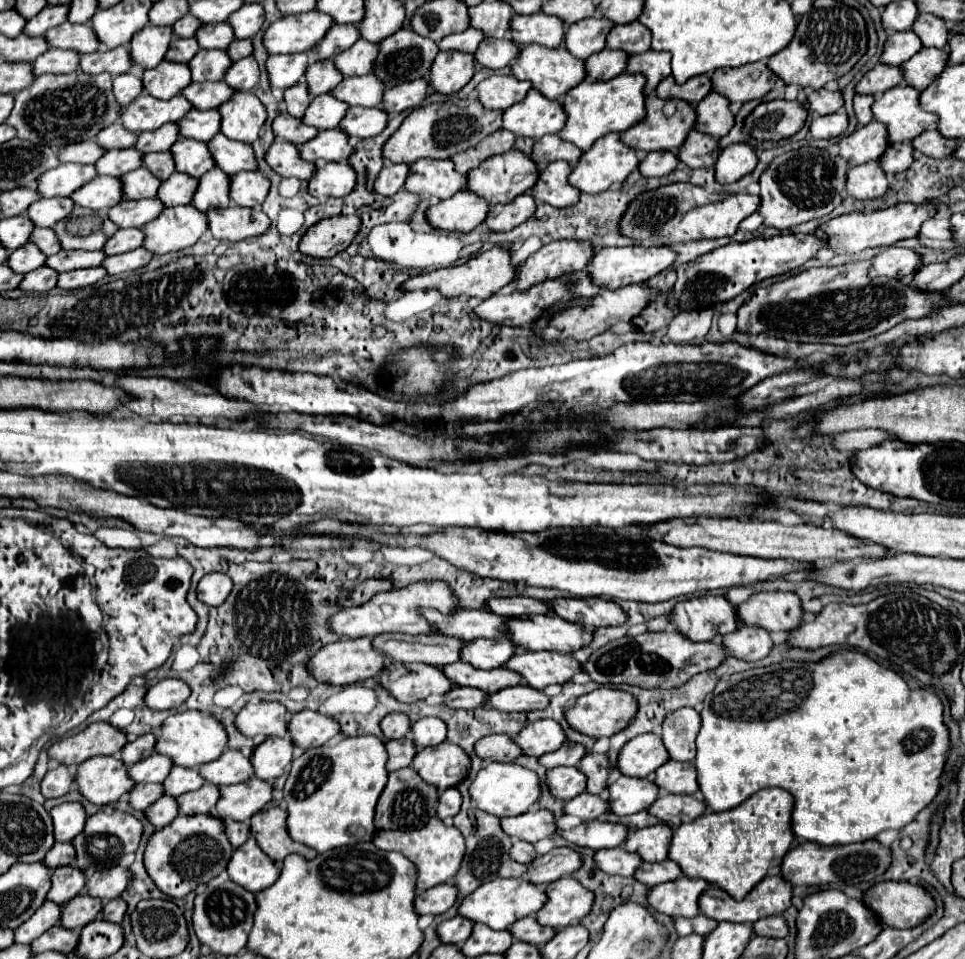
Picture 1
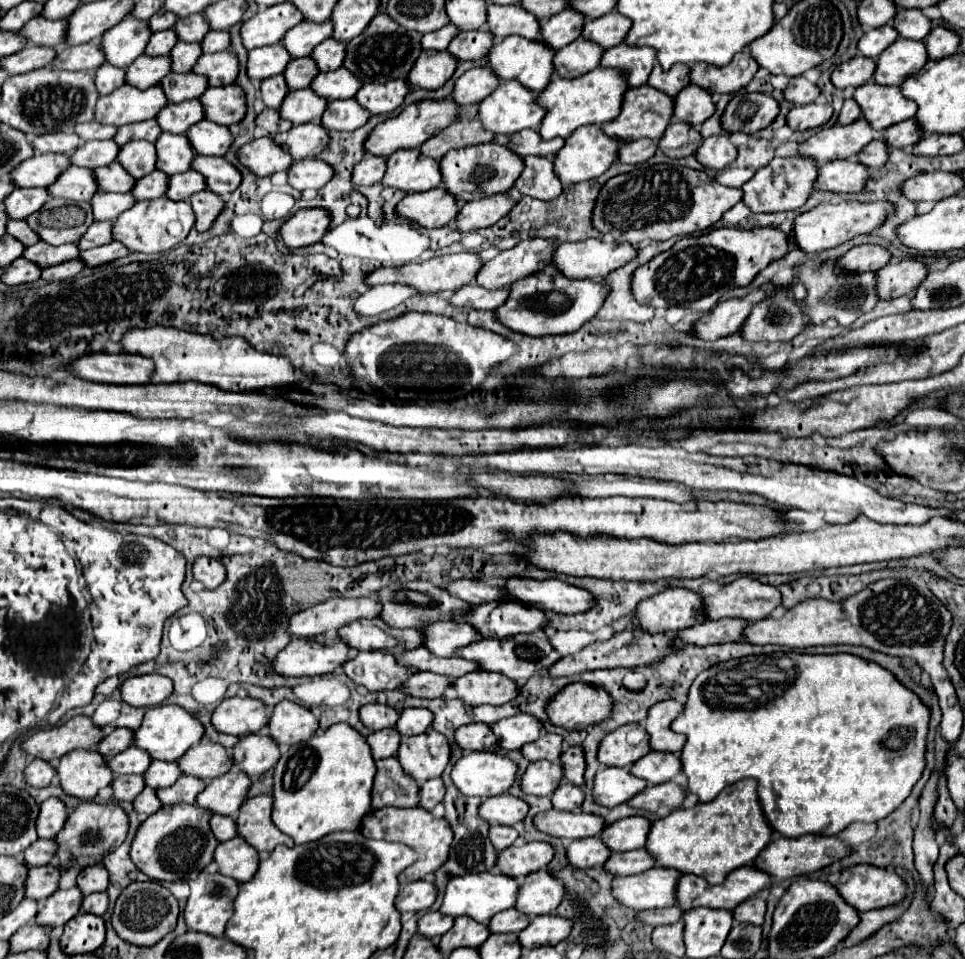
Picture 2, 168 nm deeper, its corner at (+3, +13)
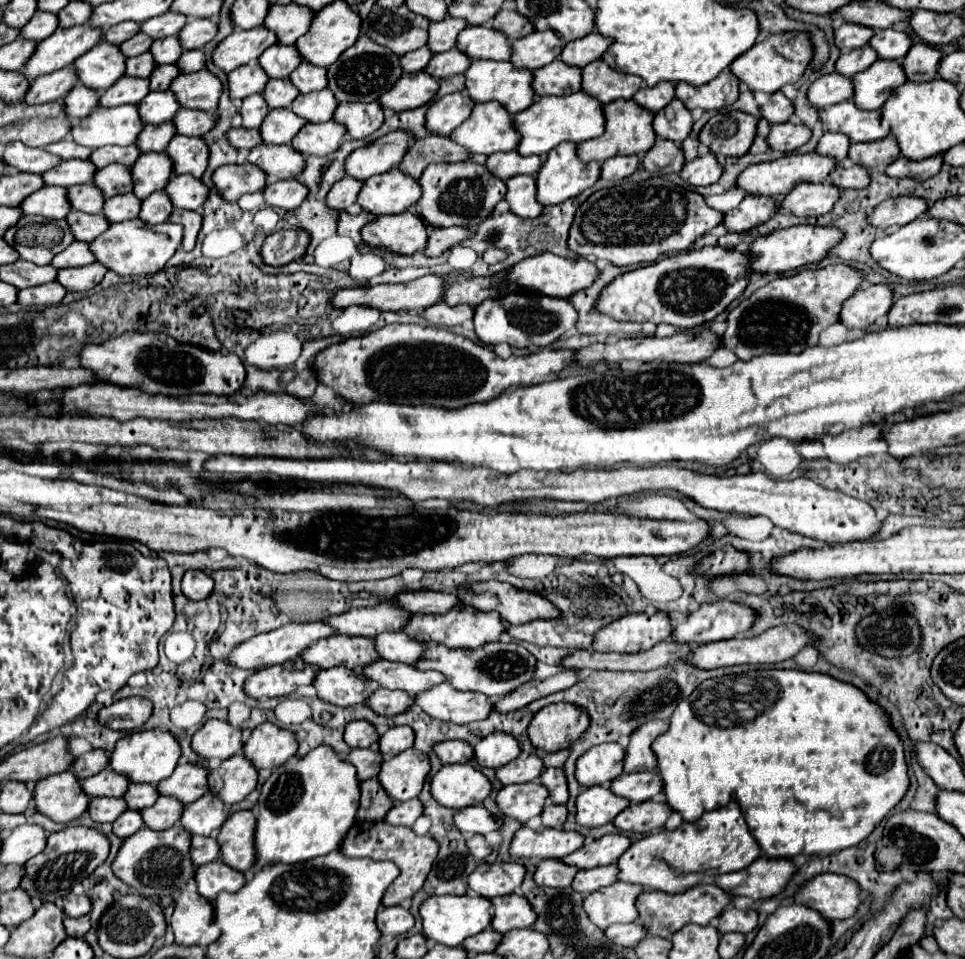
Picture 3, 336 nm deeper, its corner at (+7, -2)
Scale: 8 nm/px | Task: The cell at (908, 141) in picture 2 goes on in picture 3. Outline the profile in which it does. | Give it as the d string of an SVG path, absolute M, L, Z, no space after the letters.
M890 135L884 139L872 141L872 143L854 143L854 145L850 145L850 153L848 153L848 157L856 165L864 165L872 171L882 173L892 163L892 159L896 159L898 155L900 155L898 145Z

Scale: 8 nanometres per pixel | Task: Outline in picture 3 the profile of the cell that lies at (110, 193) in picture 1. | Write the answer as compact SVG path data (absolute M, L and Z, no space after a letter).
M42 187L24 199L20 209L22 215L40 215L48 219L64 219L72 211L64 187Z

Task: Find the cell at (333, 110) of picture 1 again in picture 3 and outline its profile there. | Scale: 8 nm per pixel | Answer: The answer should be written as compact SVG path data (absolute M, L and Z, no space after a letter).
M272 109L260 125L260 137L264 145L288 145L292 137L304 127L304 119L294 115L290 109Z

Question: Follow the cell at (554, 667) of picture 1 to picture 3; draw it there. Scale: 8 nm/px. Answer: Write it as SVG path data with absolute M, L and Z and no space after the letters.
M484 643L476 649L448 649L444 645L426 645L424 655L414 663L416 669L434 669L446 677L446 681L458 691L478 691L488 695L492 701L508 695L522 683L532 681L536 659L524 647L514 643Z

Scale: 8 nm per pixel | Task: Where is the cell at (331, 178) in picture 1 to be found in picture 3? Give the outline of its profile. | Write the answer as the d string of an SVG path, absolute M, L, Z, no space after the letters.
M288 179L288 181L276 181L272 185L266 185L262 193L264 193L264 201L270 207L282 207L290 211L296 209L306 199L308 189L296 179Z

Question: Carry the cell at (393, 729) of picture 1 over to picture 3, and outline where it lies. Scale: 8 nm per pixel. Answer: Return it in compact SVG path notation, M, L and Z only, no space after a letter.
M352 721L344 727L344 741L348 743L348 747L370 747L378 741L378 733L374 729L374 725L370 725L368 721Z

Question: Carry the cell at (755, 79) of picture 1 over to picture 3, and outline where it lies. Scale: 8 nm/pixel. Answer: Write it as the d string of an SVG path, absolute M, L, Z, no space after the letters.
M722 71L712 83L704 87L692 87L690 83L676 83L676 99L680 99L690 111L700 107L704 111L720 109L738 99L740 81L732 75L732 71Z

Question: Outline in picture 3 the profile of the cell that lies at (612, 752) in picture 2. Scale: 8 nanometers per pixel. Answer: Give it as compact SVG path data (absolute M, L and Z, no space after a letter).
M602 743L580 755L574 775L582 787L606 785L618 775L622 775L622 763L624 747L620 747L618 743Z

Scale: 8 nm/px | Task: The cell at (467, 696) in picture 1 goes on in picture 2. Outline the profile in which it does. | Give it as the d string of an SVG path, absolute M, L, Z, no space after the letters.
M418 672L410 676L404 684L404 692L418 698L440 698L444 690L452 686L450 676L440 676L434 672Z

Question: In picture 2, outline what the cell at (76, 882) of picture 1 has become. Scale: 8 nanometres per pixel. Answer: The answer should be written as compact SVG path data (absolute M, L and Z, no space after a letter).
M56 864L48 866L36 866L28 872L26 880L26 898L34 898L38 902L44 902L52 892L58 890L58 880L60 880L60 868Z

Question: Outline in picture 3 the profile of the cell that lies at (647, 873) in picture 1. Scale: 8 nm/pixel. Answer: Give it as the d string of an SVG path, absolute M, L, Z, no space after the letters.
M608 865L608 867L596 867L596 869L580 869L574 879L572 879L572 889L574 891L582 891L582 895L588 895L600 887L606 887L610 883L616 881L616 867Z

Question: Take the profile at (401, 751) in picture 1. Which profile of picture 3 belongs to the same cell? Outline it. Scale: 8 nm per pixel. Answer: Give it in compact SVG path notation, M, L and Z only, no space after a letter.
M352 749L344 761L356 767L356 777L360 781L366 781L378 775L382 765L382 755L380 751L374 751L374 749Z

